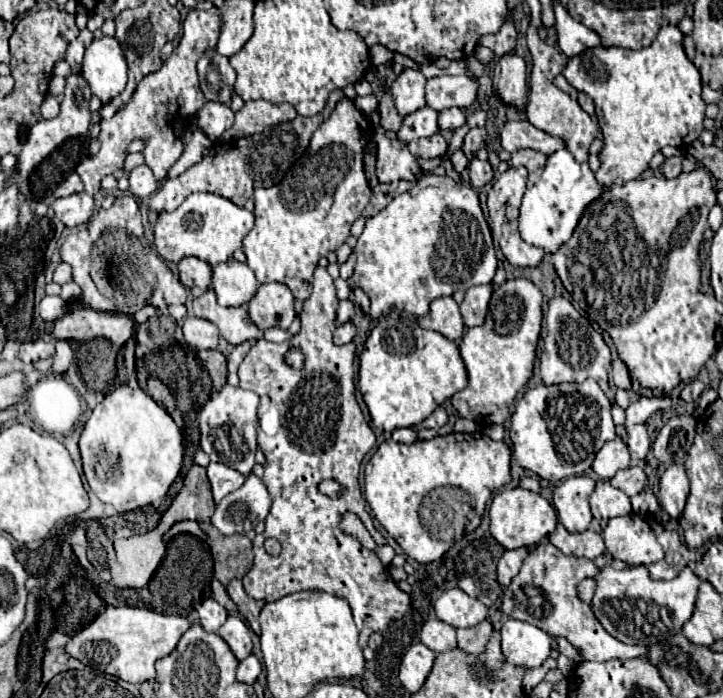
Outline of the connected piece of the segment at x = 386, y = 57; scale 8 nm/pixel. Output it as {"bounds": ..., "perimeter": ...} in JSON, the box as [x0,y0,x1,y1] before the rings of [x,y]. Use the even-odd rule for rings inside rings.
{"bounds":[370,45,392,65],"perimeter":[[[374,45],[374,47],[370,47],[370,61],[372,61],[372,65],[382,65],[382,63],[388,63],[390,59],[392,59],[392,51],[390,49],[386,49],[384,45]]]}

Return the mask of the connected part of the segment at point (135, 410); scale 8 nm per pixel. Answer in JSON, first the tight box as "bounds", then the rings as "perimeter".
{"bounds":[80,385,184,513],"perimeter":[[[122,385],[110,391],[90,413],[80,435],[80,455],[84,477],[100,501],[112,505],[118,513],[134,511],[150,504],[158,508],[167,496],[170,485],[180,475],[184,457],[184,436],[174,419],[166,413],[166,409],[158,405],[148,393]]]}

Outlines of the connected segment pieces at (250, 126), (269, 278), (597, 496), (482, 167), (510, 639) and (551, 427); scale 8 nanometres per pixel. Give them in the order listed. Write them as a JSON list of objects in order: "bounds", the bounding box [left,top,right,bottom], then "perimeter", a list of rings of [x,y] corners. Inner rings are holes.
[{"bounds":[222,99,296,141],"perimeter":[[[256,99],[256,101],[246,101],[244,107],[236,113],[236,121],[222,139],[232,141],[240,137],[250,137],[254,133],[260,133],[264,127],[278,125],[282,121],[292,121],[296,117],[296,109],[290,103],[270,103],[266,99]]]},{"bounds":[242,97,370,301],"perimeter":[[[344,97],[336,103],[332,115],[316,129],[310,149],[296,161],[296,165],[286,173],[280,185],[254,189],[254,229],[244,237],[242,251],[246,253],[248,267],[256,273],[258,283],[286,283],[298,301],[304,301],[312,289],[312,273],[318,259],[328,251],[338,249],[348,237],[352,223],[362,215],[364,205],[370,201],[370,189],[364,177],[364,127],[370,125],[368,119],[354,105],[354,99]]]},{"bounds":[590,481,632,519],"perimeter":[[[596,481],[596,489],[590,497],[590,507],[592,507],[592,513],[596,509],[602,519],[632,513],[630,497],[624,491],[612,487],[608,481]]]},{"bounds":[468,159,494,189],"perimeter":[[[472,159],[472,161],[470,161],[468,173],[470,173],[470,183],[472,183],[472,187],[476,187],[476,189],[484,187],[484,185],[490,183],[492,177],[494,177],[490,163],[488,163],[488,161],[480,161],[480,159]]]},{"bounds":[500,619,550,669],"perimeter":[[[508,619],[500,633],[502,653],[510,665],[532,669],[540,667],[550,657],[550,635],[530,623]]]},{"bounds":[510,379,616,483],"perimeter":[[[586,379],[584,383],[560,383],[560,385],[538,385],[530,387],[524,397],[516,403],[512,421],[510,421],[510,439],[512,439],[512,451],[516,457],[516,463],[538,475],[540,479],[558,483],[572,475],[582,475],[590,469],[594,455],[606,441],[612,441],[616,437],[614,423],[610,415],[612,403],[604,395],[604,391],[598,387],[596,381]]]}]

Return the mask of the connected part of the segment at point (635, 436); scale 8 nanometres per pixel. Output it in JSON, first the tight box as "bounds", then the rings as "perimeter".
{"bounds":[626,397,670,461],"perimeter":[[[640,397],[638,401],[634,401],[628,407],[628,415],[626,415],[626,431],[628,431],[628,439],[626,445],[630,449],[630,455],[634,461],[644,459],[650,451],[650,433],[648,433],[648,419],[660,409],[660,407],[668,407],[670,399],[648,399],[648,397]]]}

